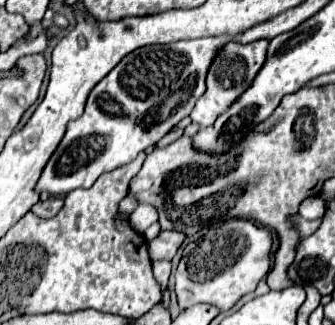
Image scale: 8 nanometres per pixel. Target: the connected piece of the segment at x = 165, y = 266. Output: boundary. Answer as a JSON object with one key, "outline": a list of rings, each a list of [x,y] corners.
{"outline":[[[162,260],[162,262],[154,262],[152,264],[154,268],[154,278],[158,280],[160,288],[164,290],[168,286],[168,276],[170,276],[170,262],[168,260]]]}

